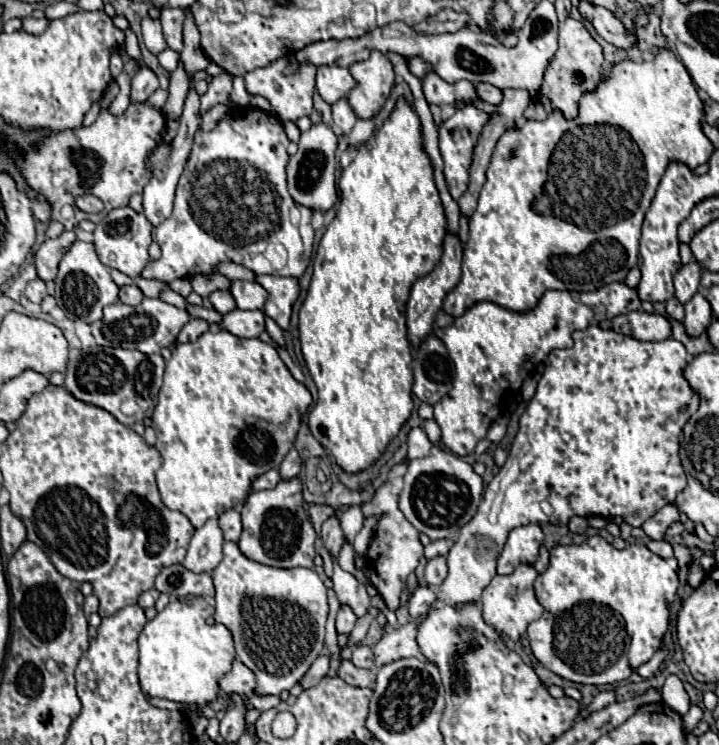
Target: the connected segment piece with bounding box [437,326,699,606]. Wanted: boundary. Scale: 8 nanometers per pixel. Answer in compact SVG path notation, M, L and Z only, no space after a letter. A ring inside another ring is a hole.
M589 326L587 330L579 330L573 332L573 348L567 350L553 350L547 360L545 360L545 372L543 378L539 380L537 392L531 398L531 402L527 404L527 410L523 412L521 420L519 420L519 432L511 444L511 452L507 462L503 464L503 468L493 476L493 480L487 484L483 500L479 504L479 510L475 514L475 518L471 518L471 522L467 522L467 526L463 526L463 530L459 530L459 536L455 538L455 544L449 550L447 556L447 564L449 564L449 576L445 578L445 582L439 588L437 598L441 602L453 604L453 606L461 606L467 602L477 602L481 598L483 588L491 582L491 578L497 574L495 572L495 564L497 558L507 542L507 534L515 528L515 526L525 526L525 524L569 524L571 516L603 516L603 518L613 518L613 516L621 516L629 526L633 528L641 528L645 520L649 520L657 510L661 510L665 504L675 502L677 494L687 486L687 478L679 460L679 434L683 430L683 426L687 424L687 420L691 418L691 414L695 414L695 410L699 408L699 394L695 394L695 390L691 390L689 382L683 376L683 368L687 364L687 350L685 346L675 340L675 338L667 338L663 342L639 342L631 336L623 336L617 334L613 330L601 330L599 326ZM517 466L519 472L513 478L511 476L511 468Z

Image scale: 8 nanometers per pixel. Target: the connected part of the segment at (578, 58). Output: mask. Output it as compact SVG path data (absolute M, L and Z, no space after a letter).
M567 18L561 26L559 26L559 48L555 52L555 58L551 58L549 66L547 66L547 74L545 74L545 82L543 82L543 96L551 102L551 106L555 110L561 110L565 118L575 118L577 116L577 104L579 98L593 90L599 80L601 80L601 64L603 64L603 52L601 46L591 38L591 34L587 32L587 28L573 20Z

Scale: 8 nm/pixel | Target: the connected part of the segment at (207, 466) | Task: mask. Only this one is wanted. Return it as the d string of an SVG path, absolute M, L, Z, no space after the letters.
M219 330L217 334L203 334L197 342L177 344L165 368L159 402L151 414L157 432L155 448L163 460L157 470L163 504L185 514L195 528L241 504L255 478L267 470L279 470L297 438L301 416L311 406L311 400L311 392L293 378L275 346L259 338L239 338Z

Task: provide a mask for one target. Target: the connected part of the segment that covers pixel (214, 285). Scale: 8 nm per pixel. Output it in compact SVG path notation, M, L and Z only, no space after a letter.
M215 270L211 274L195 274L195 278L191 278L191 284L201 298L207 298L215 290L229 290L231 280Z

